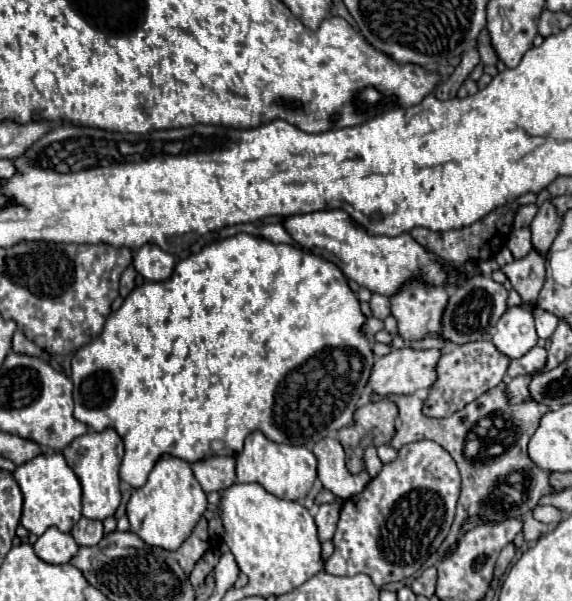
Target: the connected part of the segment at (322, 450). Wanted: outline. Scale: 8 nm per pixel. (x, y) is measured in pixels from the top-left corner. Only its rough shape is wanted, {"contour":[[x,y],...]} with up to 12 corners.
{"contour":[[324,437],[312,451],[318,479],[344,501],[362,493],[370,477],[348,473],[344,449]]}

